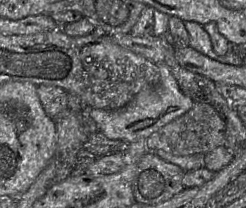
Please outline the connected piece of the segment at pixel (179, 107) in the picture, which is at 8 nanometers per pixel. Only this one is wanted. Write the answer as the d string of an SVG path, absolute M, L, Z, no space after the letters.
M163 62L157 63L157 66L160 74L158 85L142 89L124 107L115 110L90 109L90 116L97 123L99 131L108 139L119 140L127 144L139 139L146 139L153 132L182 116L193 107L194 101L182 92L168 65Z

